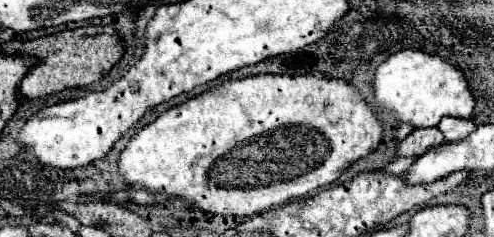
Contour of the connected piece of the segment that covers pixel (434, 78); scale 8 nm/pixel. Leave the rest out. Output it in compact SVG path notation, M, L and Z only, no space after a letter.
M403 50L385 60L377 68L373 94L383 108L395 112L399 122L409 122L415 128L437 126L443 116L471 118L475 110L475 98L463 70L447 58L421 50Z

